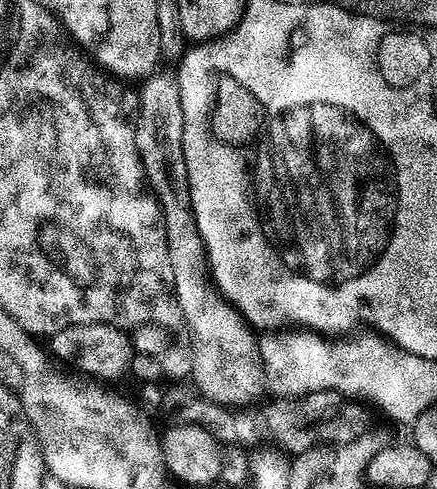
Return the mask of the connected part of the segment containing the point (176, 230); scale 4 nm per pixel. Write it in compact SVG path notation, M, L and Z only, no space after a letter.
M154 71L144 78L141 89L141 98L137 101L137 113L132 118L135 131L135 147L139 151L141 166L145 172L145 180L149 182L150 190L157 198L157 205L161 208L161 221L165 225L165 238L171 259L171 275L173 276L173 291L177 299L177 306L181 312L183 325L189 328L187 348L191 355L193 371L191 381L197 384L202 398L213 401L216 405L228 407L243 407L239 405L253 405L263 393L263 366L259 356L259 345L254 334L243 324L242 318L235 315L224 297L217 292L207 276L207 262L205 259L205 244L197 230L193 212L189 208L186 198L177 194L169 172L173 164L181 161L181 140L183 139L183 107L181 106L181 92L177 86L176 76L170 72Z

